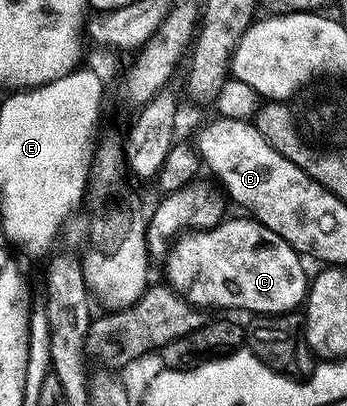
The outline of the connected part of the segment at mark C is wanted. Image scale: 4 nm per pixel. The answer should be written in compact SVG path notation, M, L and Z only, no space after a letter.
M227 218L211 229L181 236L165 263L167 282L186 301L201 309L244 309L250 315L281 316L303 306L309 293L309 276L303 258L270 228L253 218Z

